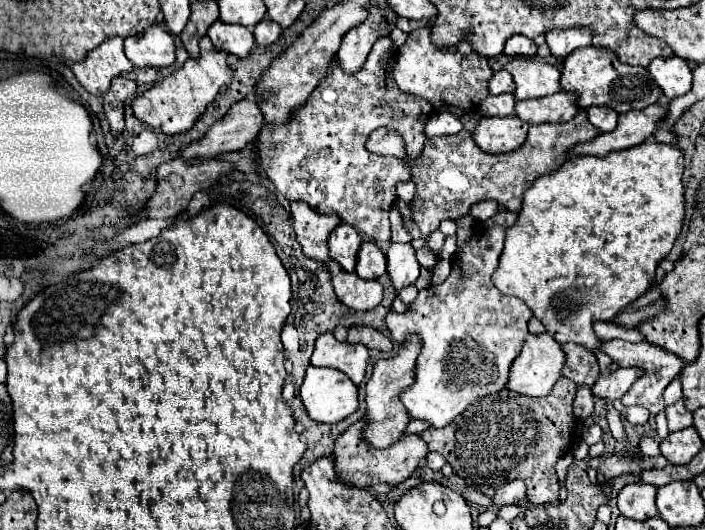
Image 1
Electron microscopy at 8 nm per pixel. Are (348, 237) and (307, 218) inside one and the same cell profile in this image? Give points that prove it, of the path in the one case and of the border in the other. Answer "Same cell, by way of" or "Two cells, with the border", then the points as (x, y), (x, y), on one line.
Two cells, with the border (331, 260), (331, 256), (329, 255), (328, 238), (330, 237), (332, 230), (334, 230), (334, 228), (337, 228), (341, 223)

